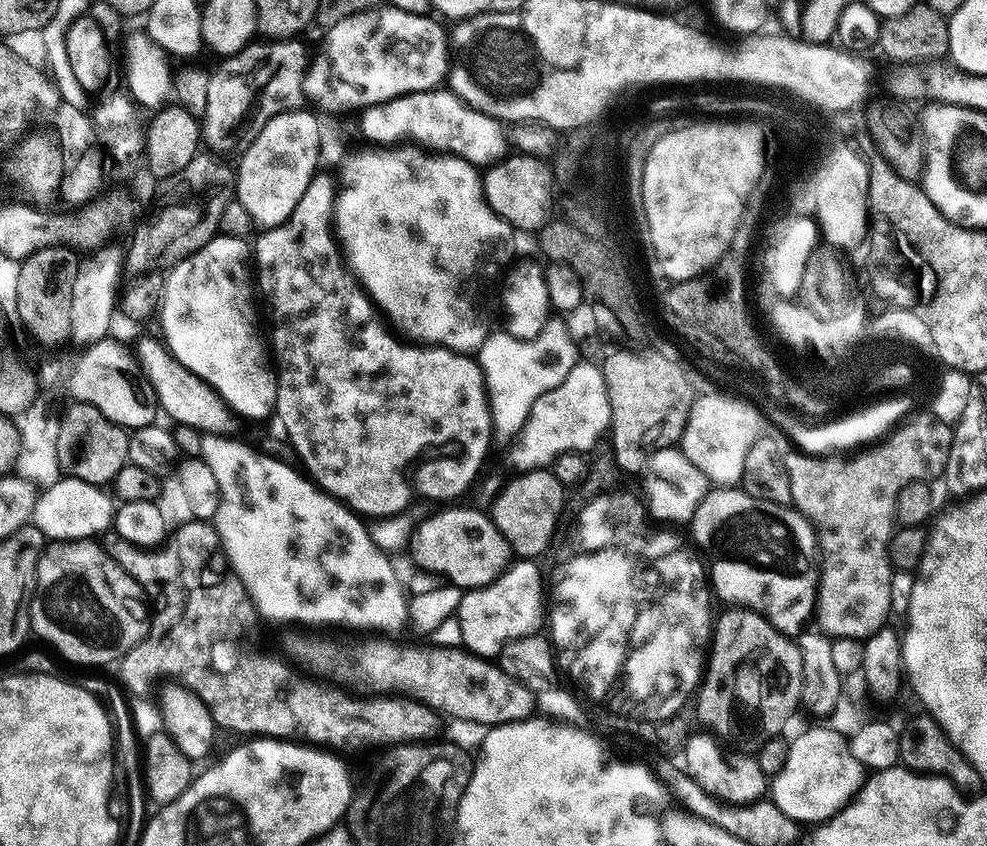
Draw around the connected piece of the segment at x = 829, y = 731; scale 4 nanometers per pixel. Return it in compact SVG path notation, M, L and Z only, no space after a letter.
M818 726L789 741L786 762L770 780L770 800L789 821L823 823L854 797L866 778L866 769L854 758L847 739L832 728Z

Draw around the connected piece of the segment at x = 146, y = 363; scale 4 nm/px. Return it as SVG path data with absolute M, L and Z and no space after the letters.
M155 335L144 336L136 344L134 360L142 373L143 379L152 387L152 395L159 411L164 412L176 424L194 426L209 436L227 436L235 433L238 417L228 406L208 387L204 380L199 380L182 362L178 362L172 353L164 347L163 339Z

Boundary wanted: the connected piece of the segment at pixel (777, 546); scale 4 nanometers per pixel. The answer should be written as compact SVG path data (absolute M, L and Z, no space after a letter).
M740 486L713 487L694 510L690 540L710 561L710 588L719 599L721 596L732 606L753 608L782 634L796 638L816 610L820 545L804 552L796 532L780 516L786 510L778 510L778 505L766 498L754 498Z

